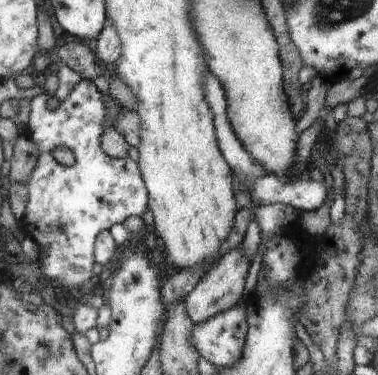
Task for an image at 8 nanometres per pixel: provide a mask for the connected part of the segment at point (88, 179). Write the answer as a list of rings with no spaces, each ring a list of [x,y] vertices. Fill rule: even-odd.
[[[81,80],[70,94],[60,101],[58,108],[46,108],[46,101],[49,96],[44,94],[35,96],[30,101],[30,116],[27,127],[27,134],[38,149],[38,159],[32,174],[26,180],[28,189],[28,202],[26,212],[22,218],[22,231],[26,237],[30,237],[38,244],[38,267],[41,278],[56,284],[66,299],[76,297],[84,293],[84,282],[90,280],[92,276],[92,266],[94,266],[94,240],[102,234],[106,228],[104,224],[122,224],[130,216],[148,217],[148,192],[147,186],[143,182],[142,174],[136,162],[129,156],[124,158],[110,158],[102,152],[100,137],[110,126],[115,126],[117,118],[126,110],[120,104],[117,117],[108,120],[108,108],[104,101],[104,95],[98,90],[96,85],[90,80]],[[56,148],[68,148],[74,153],[76,159],[74,165],[65,167],[59,164],[52,150]]]

